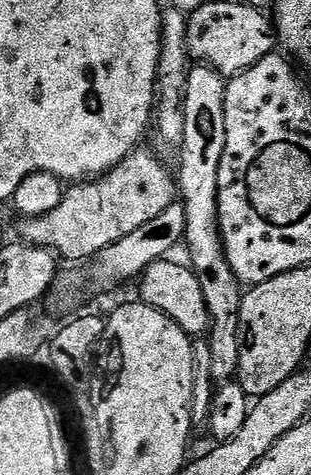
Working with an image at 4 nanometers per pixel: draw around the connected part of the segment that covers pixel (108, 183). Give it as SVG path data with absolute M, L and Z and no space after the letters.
M145 150L134 151L99 179L70 186L59 209L43 217L21 219L17 227L20 242L30 247L46 247L62 260L92 260L103 249L123 241L123 237L131 233L142 231L148 223L160 218L178 202L179 187L174 172L168 171L156 154L153 156Z

